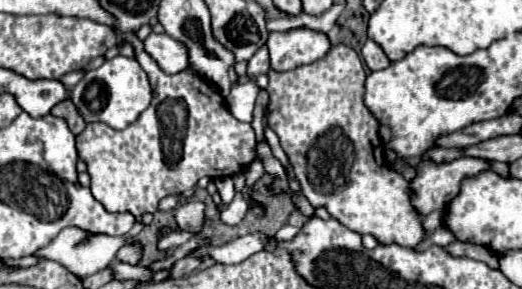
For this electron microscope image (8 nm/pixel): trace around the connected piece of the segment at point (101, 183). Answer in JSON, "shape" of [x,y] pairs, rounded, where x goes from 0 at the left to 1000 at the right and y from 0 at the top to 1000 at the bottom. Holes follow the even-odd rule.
{"shape":[[[257,111],[230,118],[245,138],[261,173],[261,208],[284,256],[284,284],[291,298],[291,353],[272,388],[272,401],[238,450],[218,450],[195,422],[172,422],[165,443],[146,471],[146,526],[149,547],[165,567],[165,595],[172,602],[172,657],[180,685],[207,727],[207,734],[249,734],[261,754],[276,734],[299,734],[303,706],[318,678],[345,678],[364,685],[372,644],[383,616],[425,616],[448,609],[464,595],[487,554],[490,512],[490,464],[479,429],[452,415],[425,339],[398,311],[375,256],[314,256],[303,221],[276,180],[272,138],[261,131]],[[349,374],[356,374],[356,429],[349,443]]]}

